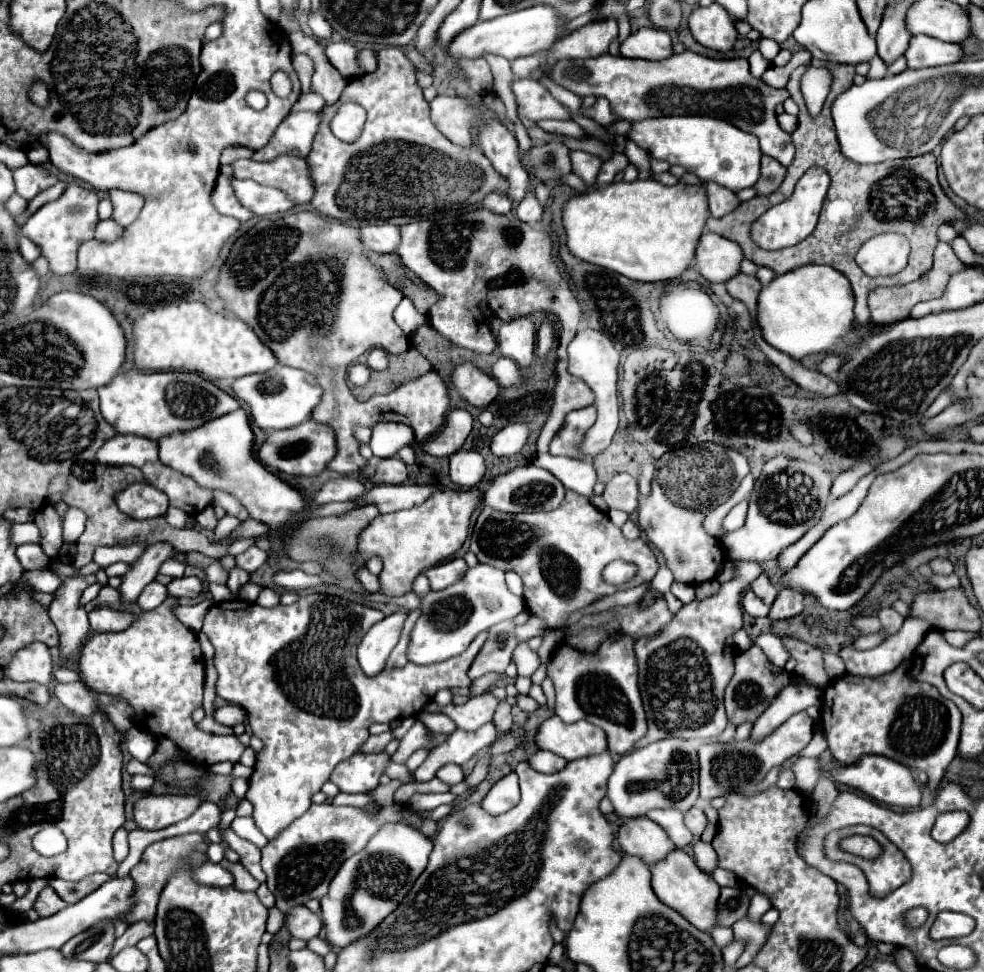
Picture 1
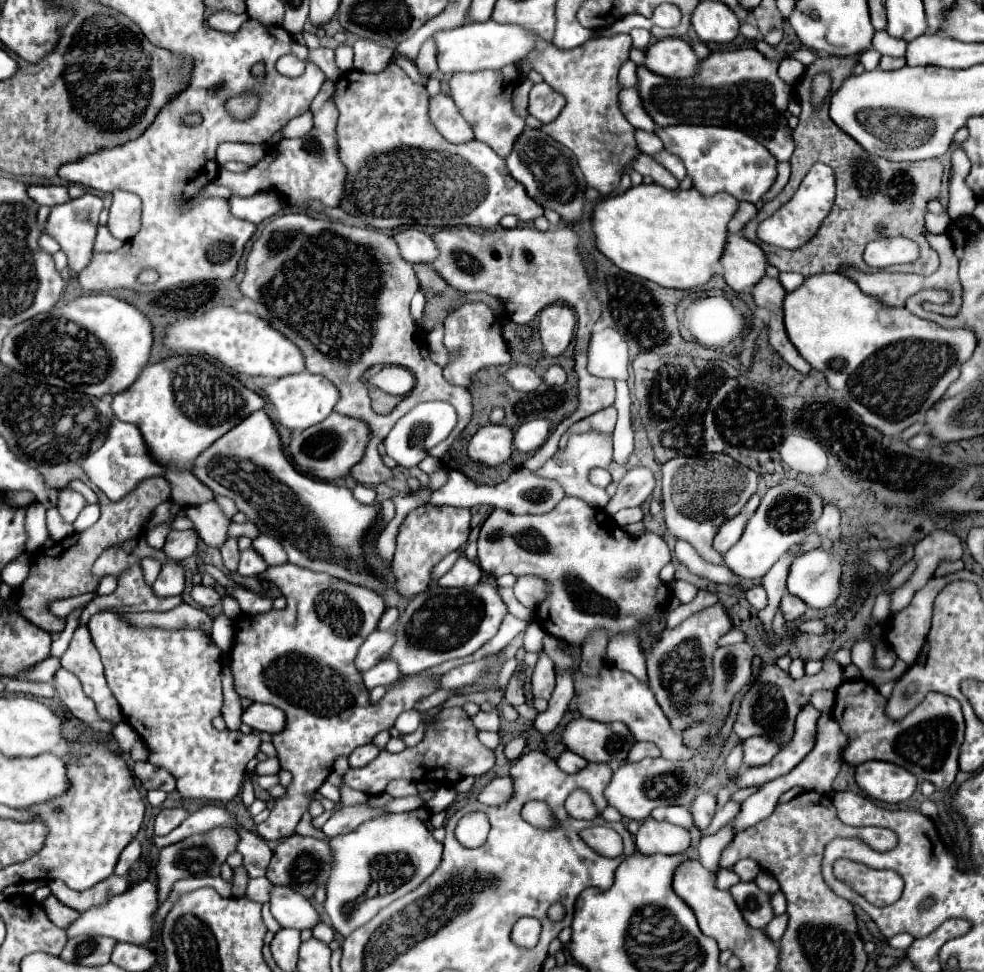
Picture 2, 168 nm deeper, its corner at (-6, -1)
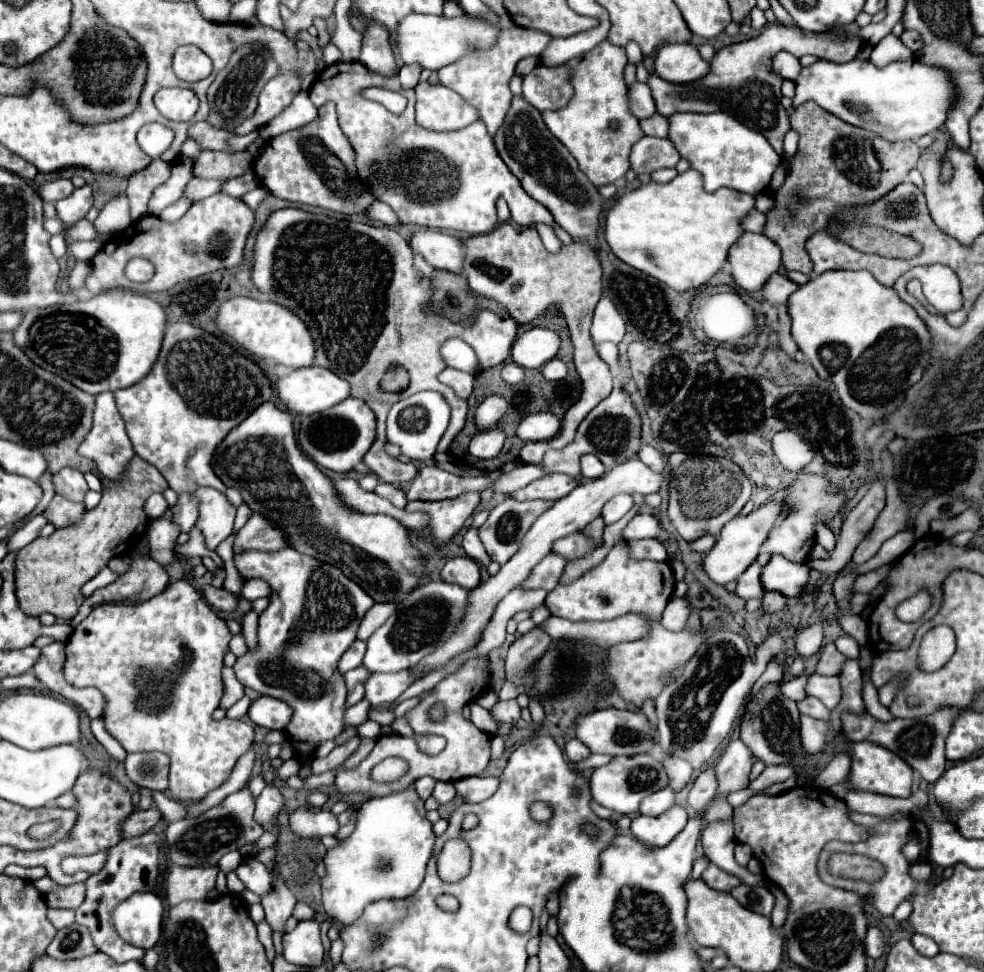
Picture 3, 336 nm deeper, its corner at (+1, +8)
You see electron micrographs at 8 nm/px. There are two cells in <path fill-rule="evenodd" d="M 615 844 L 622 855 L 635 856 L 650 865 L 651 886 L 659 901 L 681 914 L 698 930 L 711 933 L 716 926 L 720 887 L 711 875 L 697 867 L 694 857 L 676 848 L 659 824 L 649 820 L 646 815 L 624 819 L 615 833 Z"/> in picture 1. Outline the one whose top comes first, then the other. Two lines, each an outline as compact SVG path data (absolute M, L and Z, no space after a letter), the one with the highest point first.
M646 815L624 819L615 833L615 844L622 855L635 856L648 865L659 862L676 847L665 830Z
M675 847L665 858L650 864L650 872L652 890L659 901L681 914L698 930L711 933L716 926L716 906L720 887L711 875L697 867L694 857Z

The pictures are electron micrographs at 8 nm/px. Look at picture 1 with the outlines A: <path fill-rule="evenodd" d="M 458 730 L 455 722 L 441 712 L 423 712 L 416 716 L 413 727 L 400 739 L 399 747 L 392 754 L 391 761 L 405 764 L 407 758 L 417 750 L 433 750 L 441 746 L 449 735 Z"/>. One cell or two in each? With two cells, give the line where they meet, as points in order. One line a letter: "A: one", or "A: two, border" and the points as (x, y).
A: two, border (416, 721), (420, 721), (430, 730), (444, 732), (448, 735)

